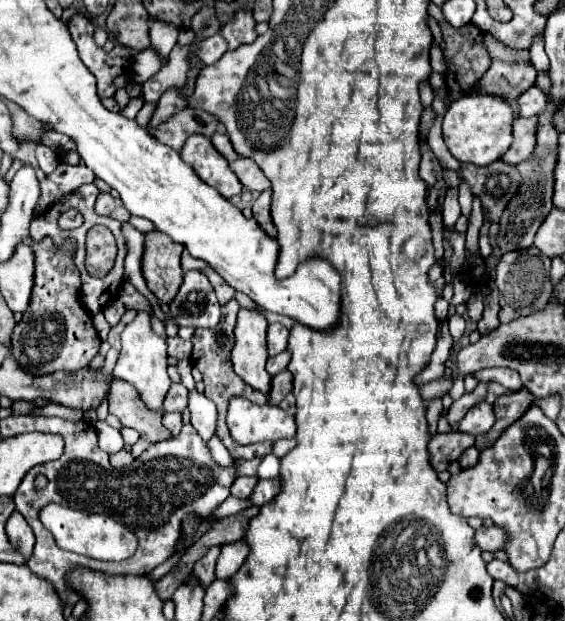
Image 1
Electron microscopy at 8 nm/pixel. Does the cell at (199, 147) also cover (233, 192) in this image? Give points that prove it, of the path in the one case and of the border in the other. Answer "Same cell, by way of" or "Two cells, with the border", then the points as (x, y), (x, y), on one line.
Same cell, by way of (216, 168)

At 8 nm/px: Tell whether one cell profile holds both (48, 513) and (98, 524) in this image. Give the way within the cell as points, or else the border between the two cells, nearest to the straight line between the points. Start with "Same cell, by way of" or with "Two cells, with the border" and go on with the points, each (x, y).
Same cell, by way of (73, 524)

